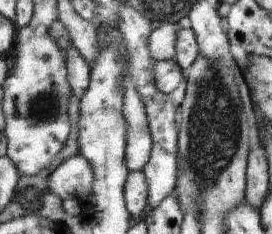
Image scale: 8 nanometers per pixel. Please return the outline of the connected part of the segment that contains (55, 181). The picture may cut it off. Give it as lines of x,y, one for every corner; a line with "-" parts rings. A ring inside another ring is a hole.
80,154
62,162
47,178
47,190
62,200
88,199
94,180
90,163

